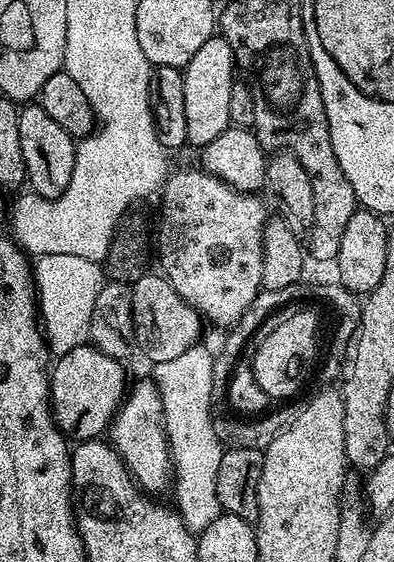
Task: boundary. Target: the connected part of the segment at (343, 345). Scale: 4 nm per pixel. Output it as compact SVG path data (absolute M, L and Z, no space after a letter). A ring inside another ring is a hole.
M301 280L296 283L292 283L291 286L286 286L281 290L264 290L258 292L257 295L247 301L247 304L243 307L242 314L237 322L229 325L225 329L226 338L224 342L226 345L230 346L232 351L236 352L246 342L248 344L251 341L255 330L262 324L264 317L270 315L271 311L275 311L280 307L287 307L292 304L292 301L300 298L308 298L311 295L316 298L322 298L340 314L340 318L338 320L339 325L334 332L334 338L328 348L328 354L322 368L322 378L324 380L322 382L332 384L335 383L345 371L346 361L350 354L350 343L353 341L352 336L354 335L355 337L361 327L364 300L359 293L348 290L340 282L333 282L334 284L314 285L306 283L307 282Z

